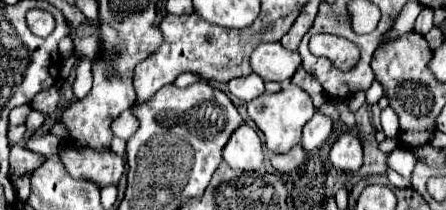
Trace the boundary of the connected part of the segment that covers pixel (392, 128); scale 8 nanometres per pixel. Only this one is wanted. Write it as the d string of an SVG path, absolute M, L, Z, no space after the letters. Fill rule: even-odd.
M385 108L381 112L381 126L383 126L383 132L387 138L393 138L399 134L399 118L391 108Z

